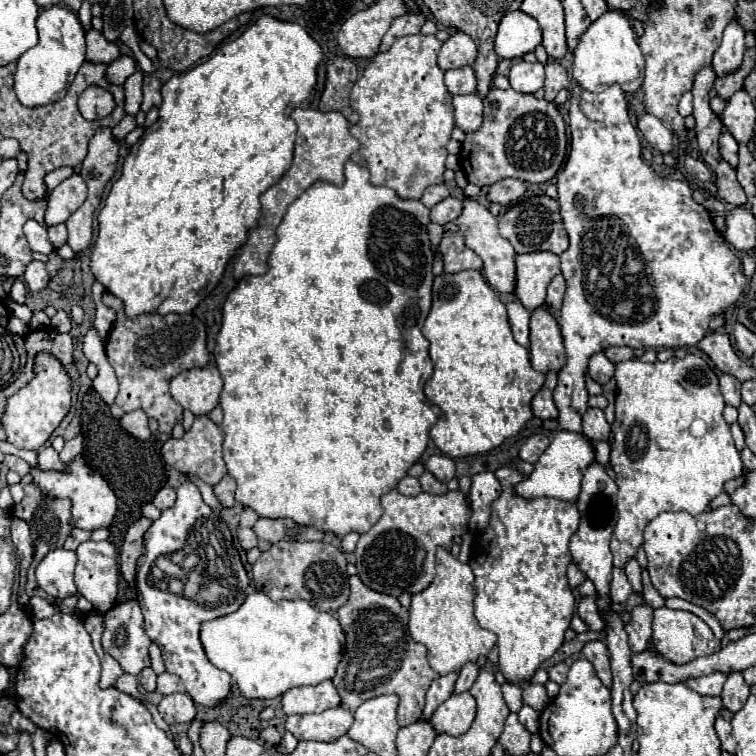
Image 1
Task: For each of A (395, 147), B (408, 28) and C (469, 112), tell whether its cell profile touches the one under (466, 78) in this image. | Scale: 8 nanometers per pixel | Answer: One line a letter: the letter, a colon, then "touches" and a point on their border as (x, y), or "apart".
A: touches (446, 85)
B: apart
C: touches (464, 94)

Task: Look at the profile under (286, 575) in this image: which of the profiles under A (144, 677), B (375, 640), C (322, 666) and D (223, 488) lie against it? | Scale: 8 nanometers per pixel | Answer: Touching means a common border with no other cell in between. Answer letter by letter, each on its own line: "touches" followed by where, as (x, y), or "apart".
A: apart
B: touches (348, 596)
C: touches (294, 599)
D: apart

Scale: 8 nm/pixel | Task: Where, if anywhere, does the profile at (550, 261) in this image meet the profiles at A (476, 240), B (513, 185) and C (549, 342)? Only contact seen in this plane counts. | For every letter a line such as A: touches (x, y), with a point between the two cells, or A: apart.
A: touches (514, 275)
B: apart
C: touches (537, 307)

